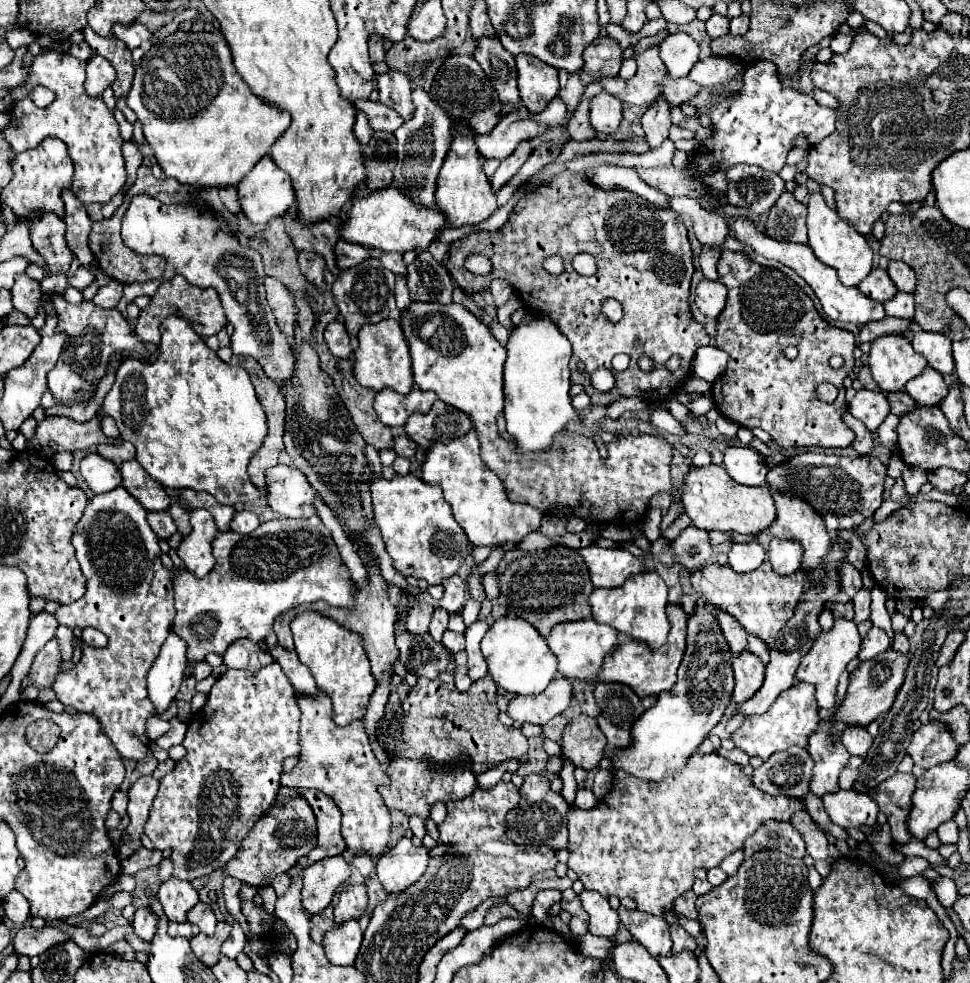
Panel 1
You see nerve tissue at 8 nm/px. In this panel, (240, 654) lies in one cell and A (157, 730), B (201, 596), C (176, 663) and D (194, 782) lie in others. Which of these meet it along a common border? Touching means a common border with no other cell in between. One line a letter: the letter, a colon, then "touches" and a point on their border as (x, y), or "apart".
A: apart
B: touches (239, 639)
C: apart
D: touches (251, 670)

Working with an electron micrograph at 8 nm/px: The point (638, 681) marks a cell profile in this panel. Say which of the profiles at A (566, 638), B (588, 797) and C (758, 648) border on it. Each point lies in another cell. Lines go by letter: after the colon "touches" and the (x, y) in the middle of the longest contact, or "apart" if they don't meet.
A: touches (603, 662)
B: apart
C: apart

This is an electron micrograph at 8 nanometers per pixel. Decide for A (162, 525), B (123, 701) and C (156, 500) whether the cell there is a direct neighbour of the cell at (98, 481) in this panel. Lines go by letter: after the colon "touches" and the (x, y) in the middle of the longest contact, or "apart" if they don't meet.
A: apart
B: touches (109, 490)
C: touches (120, 475)

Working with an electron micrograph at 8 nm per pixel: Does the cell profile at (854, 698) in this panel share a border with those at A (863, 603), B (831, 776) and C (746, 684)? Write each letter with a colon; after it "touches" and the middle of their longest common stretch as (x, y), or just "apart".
A: apart
B: touches (832, 728)
C: apart

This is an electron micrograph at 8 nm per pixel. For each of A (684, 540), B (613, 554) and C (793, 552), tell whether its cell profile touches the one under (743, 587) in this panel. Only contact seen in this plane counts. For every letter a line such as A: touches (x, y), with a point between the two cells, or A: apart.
A: touches (704, 565)
B: apart
C: touches (779, 573)

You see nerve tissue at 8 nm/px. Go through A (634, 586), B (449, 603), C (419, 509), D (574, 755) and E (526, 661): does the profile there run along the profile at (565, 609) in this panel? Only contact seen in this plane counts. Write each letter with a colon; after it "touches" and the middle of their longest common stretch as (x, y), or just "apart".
A: touches (589, 603)
B: apart
C: apart
D: apart
E: touches (529, 623)

